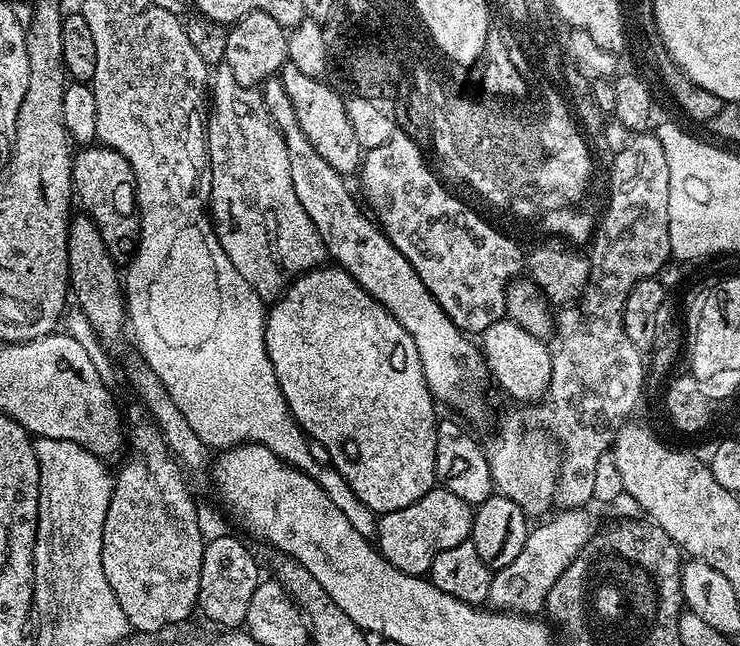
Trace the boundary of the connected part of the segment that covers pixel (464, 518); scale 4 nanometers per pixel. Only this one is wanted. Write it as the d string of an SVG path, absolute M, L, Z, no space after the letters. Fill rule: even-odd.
M437 486L418 498L418 502L383 513L376 522L374 543L398 570L411 576L424 576L431 573L434 558L442 550L450 550L450 546L458 546L471 537L473 511L473 505L462 502L458 494L450 494L450 490Z

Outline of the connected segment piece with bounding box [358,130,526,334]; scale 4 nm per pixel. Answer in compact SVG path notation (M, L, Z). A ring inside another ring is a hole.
M397 130L392 137L386 142L382 142L382 146L374 146L367 149L363 153L362 163L358 169L358 177L364 183L364 192L368 195L368 200L372 203L372 208L375 219L378 221L384 233L390 238L390 242L394 242L394 246L397 250L403 254L404 257L410 261L410 263L418 266L418 271L422 282L426 286L426 290L430 290L430 294L436 301L442 306L442 310L450 317L454 322L454 326L458 326L465 334L482 334L490 326L494 326L494 322L505 319L508 307L506 306L506 294L508 293L508 286L513 280L517 279L521 275L522 269L526 264L526 252L525 249L520 249L510 237L504 232L499 232L492 224L487 224L478 213L472 208L467 208L462 201L456 196L451 196L446 189L440 185L440 180L434 173L428 169L428 164L424 161L424 156L420 153L420 148L411 140L410 137L404 133L404 130Z

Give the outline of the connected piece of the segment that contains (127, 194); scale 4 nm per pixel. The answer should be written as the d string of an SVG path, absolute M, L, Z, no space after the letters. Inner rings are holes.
M84 146L72 157L72 187L75 199L83 211L98 226L106 250L114 258L130 258L140 244L140 217L136 202L136 175L118 154L107 146Z

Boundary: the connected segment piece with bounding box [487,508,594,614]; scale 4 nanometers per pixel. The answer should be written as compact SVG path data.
M567 508L565 510L559 511L558 516L554 517L553 520L545 519L543 522L545 524L540 524L531 529L528 533L528 537L526 538L526 546L522 546L521 552L518 554L518 558L514 558L514 562L510 562L510 566L506 566L505 568L495 569L494 575L492 577L492 585L490 586L490 594L487 598L487 603L491 605L493 609L503 610L506 612L519 612L521 614L536 614L547 605L548 595L550 594L550 590L554 586L554 582L558 582L558 578L562 578L562 570L566 570L566 566L570 566L570 562L573 560L576 555L582 550L582 546L586 546L586 542L591 540L594 535L594 527L592 528L592 516L588 513L588 510L584 508Z

